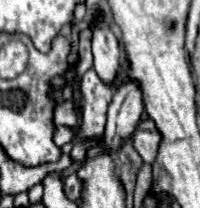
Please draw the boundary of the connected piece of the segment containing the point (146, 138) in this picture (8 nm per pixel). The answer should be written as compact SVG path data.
M136 129L132 133L132 145L140 153L144 163L154 161L156 151L158 151L158 141L160 141L160 135L156 135L156 131L140 131L140 129Z

